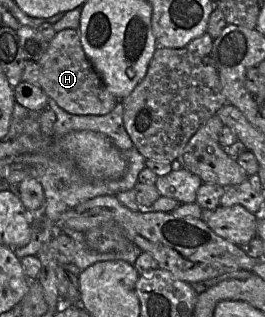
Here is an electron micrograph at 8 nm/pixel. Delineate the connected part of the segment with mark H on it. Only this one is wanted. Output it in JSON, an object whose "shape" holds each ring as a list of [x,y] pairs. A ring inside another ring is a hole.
{"shape":[[[77,29],[56,33],[44,56],[38,62],[27,63],[22,81],[40,87],[60,108],[75,115],[106,115],[118,102],[87,58]]]}

